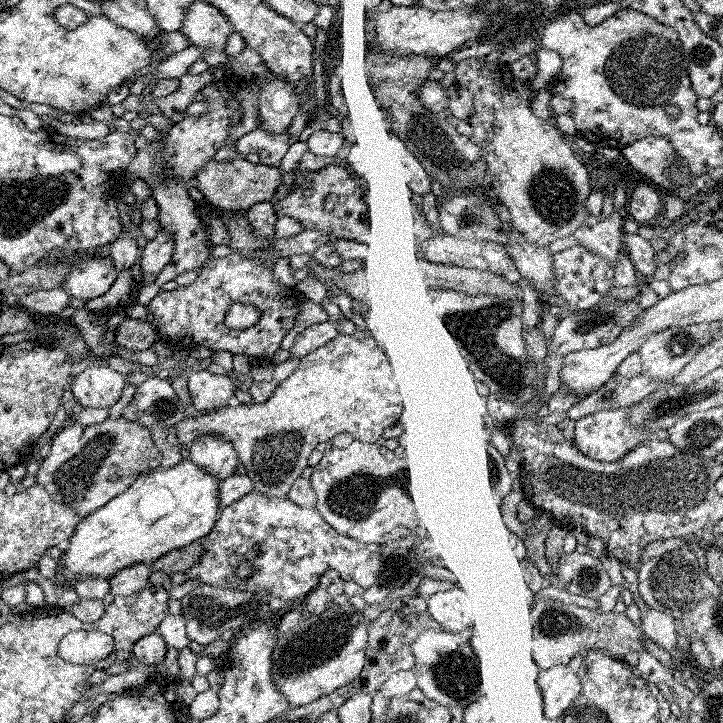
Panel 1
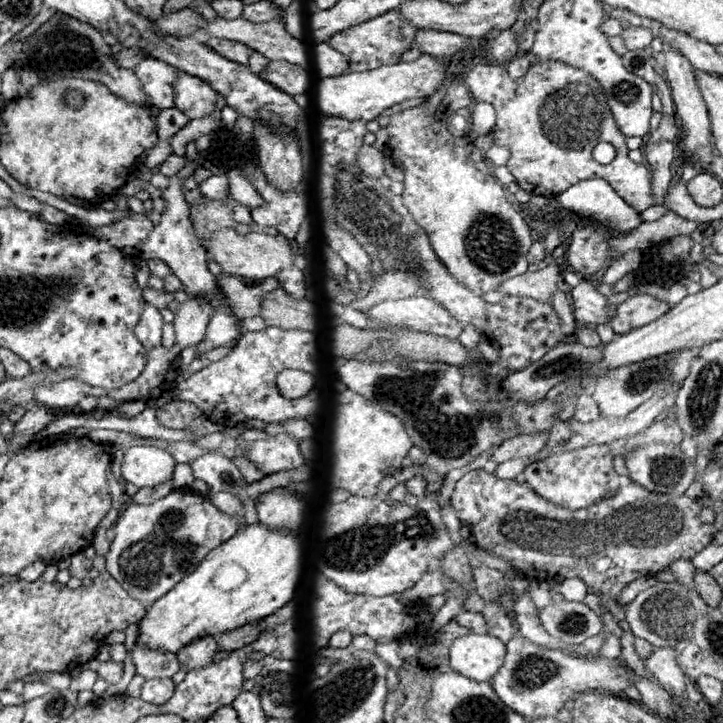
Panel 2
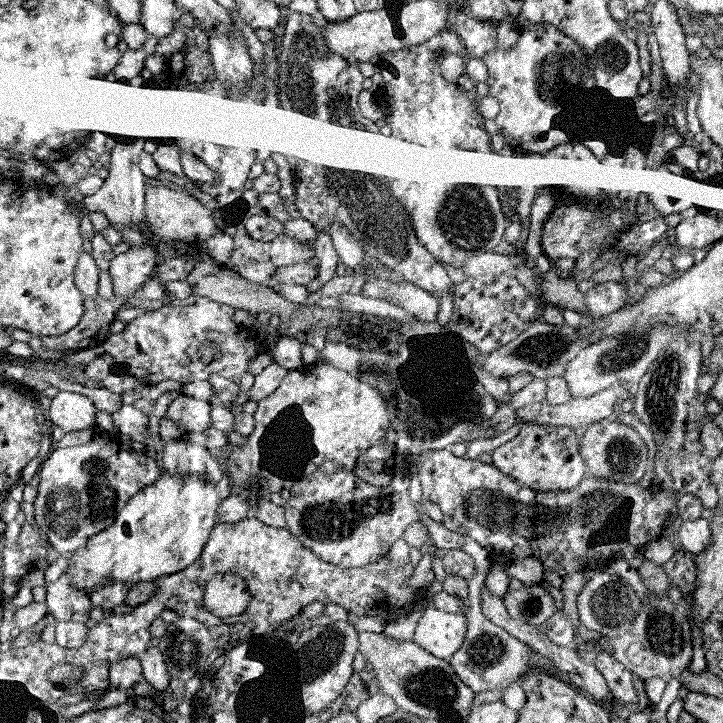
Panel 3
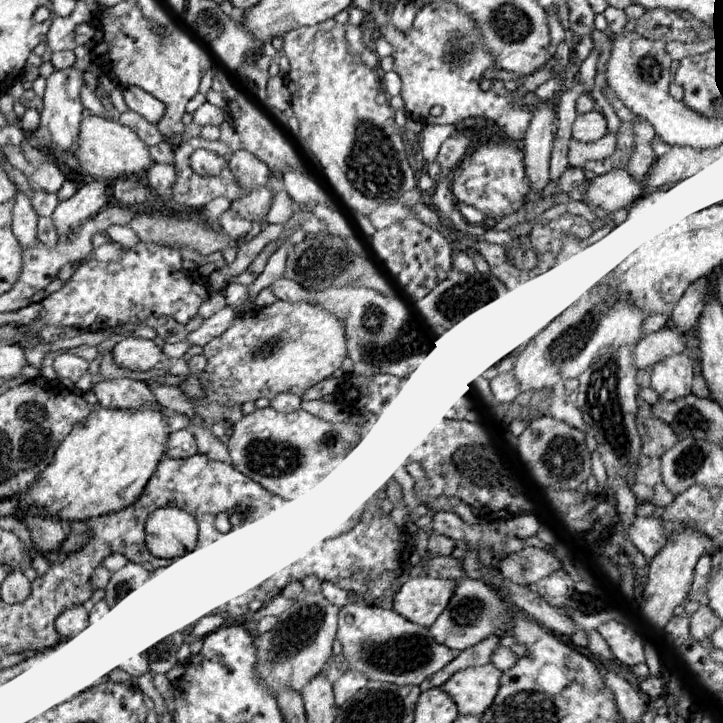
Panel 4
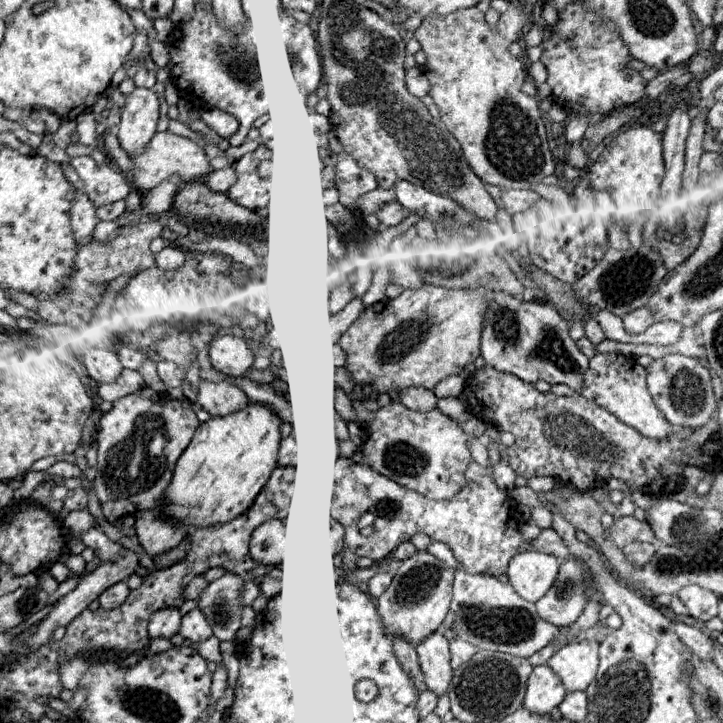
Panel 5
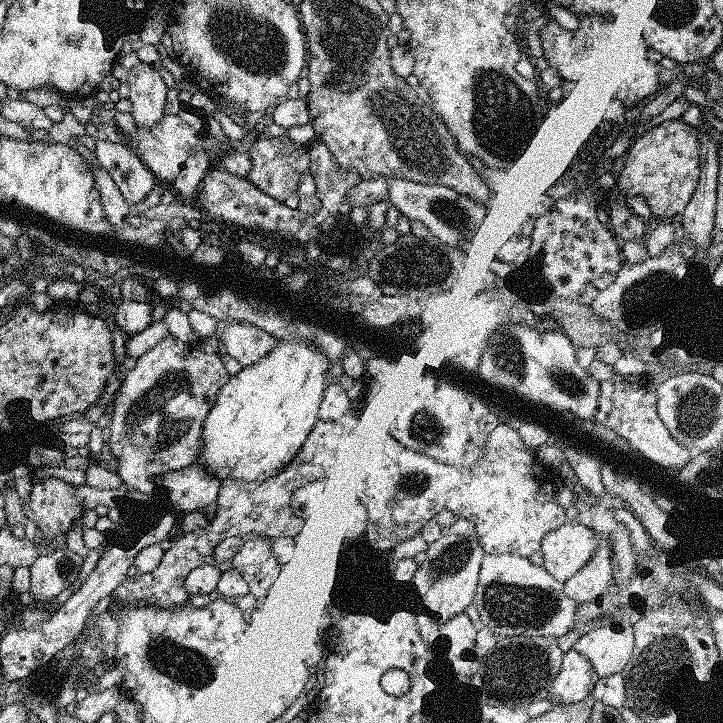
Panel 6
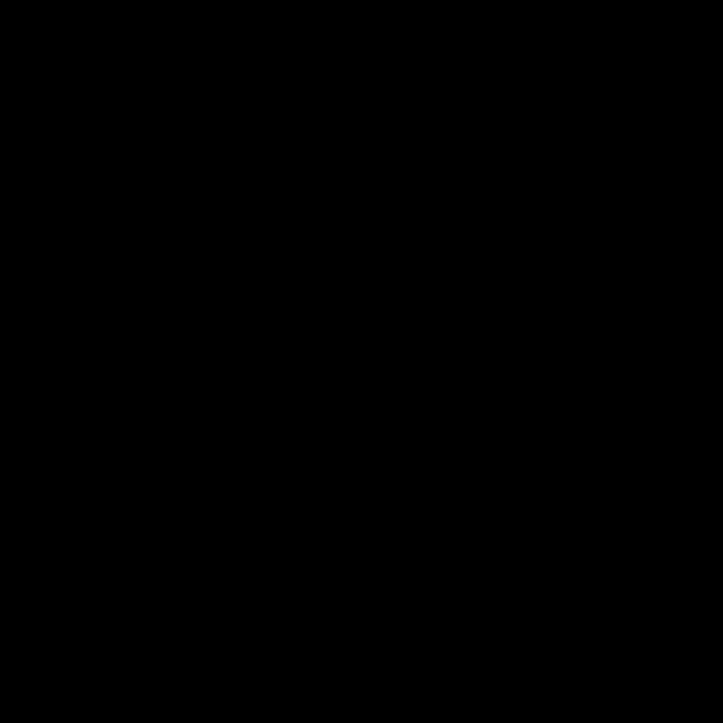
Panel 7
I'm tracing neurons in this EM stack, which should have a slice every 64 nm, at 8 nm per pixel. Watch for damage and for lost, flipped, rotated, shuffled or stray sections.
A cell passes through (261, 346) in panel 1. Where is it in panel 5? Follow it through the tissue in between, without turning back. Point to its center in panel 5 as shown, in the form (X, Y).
(202, 293)

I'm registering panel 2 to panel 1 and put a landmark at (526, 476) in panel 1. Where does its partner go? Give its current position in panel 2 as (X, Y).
(478, 533)

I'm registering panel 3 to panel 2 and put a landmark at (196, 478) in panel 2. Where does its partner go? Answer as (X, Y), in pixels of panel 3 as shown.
(117, 429)

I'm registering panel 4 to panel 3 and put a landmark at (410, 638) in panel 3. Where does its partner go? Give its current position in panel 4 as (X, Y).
(388, 606)

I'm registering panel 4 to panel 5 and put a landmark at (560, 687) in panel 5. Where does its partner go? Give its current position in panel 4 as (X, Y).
(451, 713)

